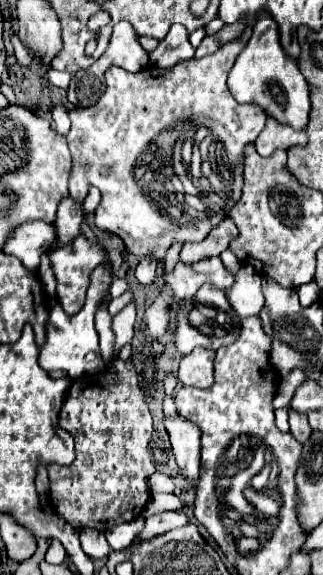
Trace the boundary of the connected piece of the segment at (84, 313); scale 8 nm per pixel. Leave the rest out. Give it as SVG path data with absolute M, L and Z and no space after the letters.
M100 265L94 271L86 305L72 319L68 319L68 315L64 315L64 311L60 309L58 303L52 307L50 317L48 317L48 327L46 327L46 339L44 339L44 345L40 347L40 355L38 355L38 363L44 371L62 369L68 373L70 379L78 379L80 375L90 375L90 373L104 369L104 361L100 357L100 347L98 347L98 335L94 329L94 313L100 307L102 297L106 295L106 291L110 287L110 277L112 277L110 265Z

